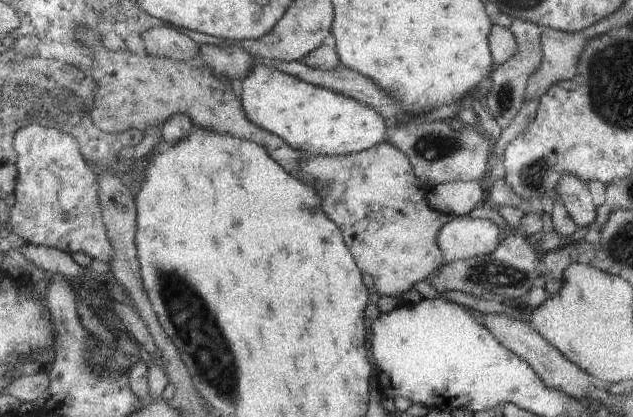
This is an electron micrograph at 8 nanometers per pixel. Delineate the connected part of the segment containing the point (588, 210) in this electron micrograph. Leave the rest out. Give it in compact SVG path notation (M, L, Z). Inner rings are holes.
M566 173L560 181L559 196L579 227L589 229L595 226L597 205L594 203L589 183L584 183L572 173Z

